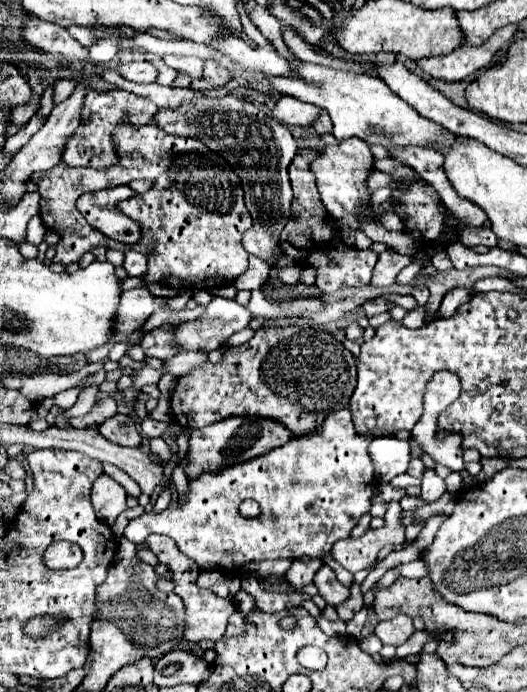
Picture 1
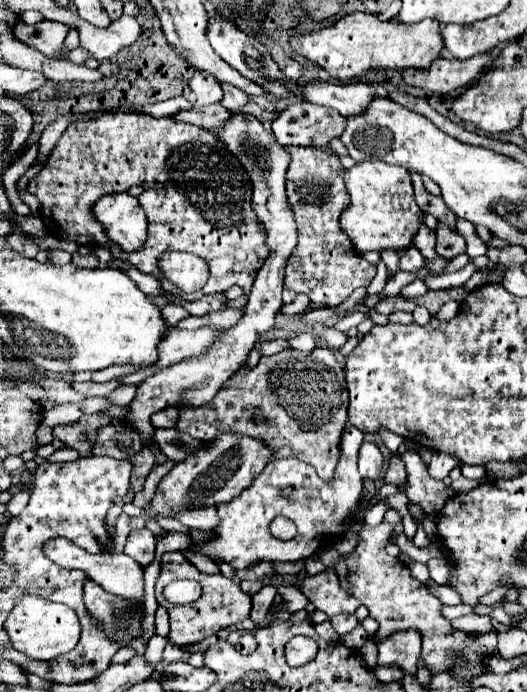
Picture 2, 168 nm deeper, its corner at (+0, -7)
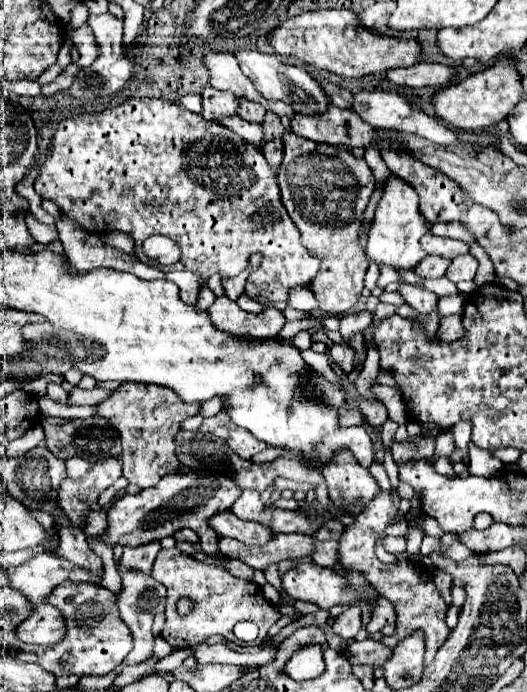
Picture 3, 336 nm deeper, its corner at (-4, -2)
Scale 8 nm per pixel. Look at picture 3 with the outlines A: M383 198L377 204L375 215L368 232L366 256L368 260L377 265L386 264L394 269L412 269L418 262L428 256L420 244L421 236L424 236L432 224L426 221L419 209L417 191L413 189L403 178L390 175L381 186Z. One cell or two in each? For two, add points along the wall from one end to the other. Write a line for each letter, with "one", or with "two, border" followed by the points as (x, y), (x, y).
A: one

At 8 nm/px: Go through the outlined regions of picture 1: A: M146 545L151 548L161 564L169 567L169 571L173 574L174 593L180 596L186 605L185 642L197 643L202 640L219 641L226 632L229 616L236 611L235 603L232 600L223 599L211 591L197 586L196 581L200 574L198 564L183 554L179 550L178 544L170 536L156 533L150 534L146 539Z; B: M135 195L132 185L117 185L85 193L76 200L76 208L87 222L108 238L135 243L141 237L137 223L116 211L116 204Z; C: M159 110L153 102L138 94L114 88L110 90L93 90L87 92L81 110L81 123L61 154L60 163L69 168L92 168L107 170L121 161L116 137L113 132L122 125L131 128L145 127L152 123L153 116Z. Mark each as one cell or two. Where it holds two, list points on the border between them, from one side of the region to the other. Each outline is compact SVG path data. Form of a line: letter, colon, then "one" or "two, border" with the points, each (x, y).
A: one
B: one
C: one

